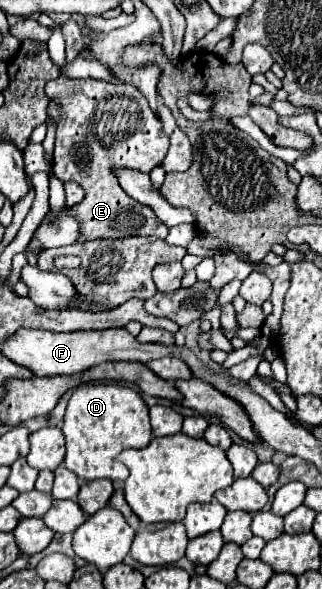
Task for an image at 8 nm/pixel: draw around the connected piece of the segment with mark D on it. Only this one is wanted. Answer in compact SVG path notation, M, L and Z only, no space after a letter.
M84 383L74 389L68 401L62 433L66 435L66 469L74 471L82 481L126 481L128 469L118 461L118 455L130 447L142 449L152 439L149 407L142 395L130 387L118 383Z

